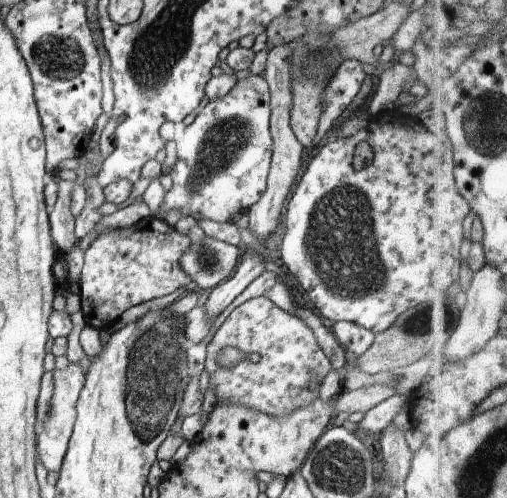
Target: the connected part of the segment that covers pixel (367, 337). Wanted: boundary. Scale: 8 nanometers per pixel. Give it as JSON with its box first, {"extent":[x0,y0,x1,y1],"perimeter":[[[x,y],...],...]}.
{"extent":[334,320,375,357],"perimeter":[[[341,320],[334,325],[334,335],[339,345],[357,357],[362,356],[375,341],[375,334],[353,322]]]}

